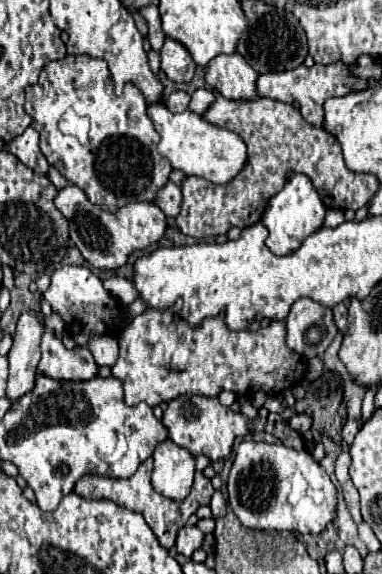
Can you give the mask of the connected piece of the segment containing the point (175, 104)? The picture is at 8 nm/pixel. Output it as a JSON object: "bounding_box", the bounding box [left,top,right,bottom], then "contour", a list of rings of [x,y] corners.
{"bounding_box":[165,91,191,113],"contour":[[[173,91],[167,99],[165,99],[165,105],[171,113],[183,113],[187,111],[187,105],[189,105],[191,97],[185,93],[185,91]]]}

